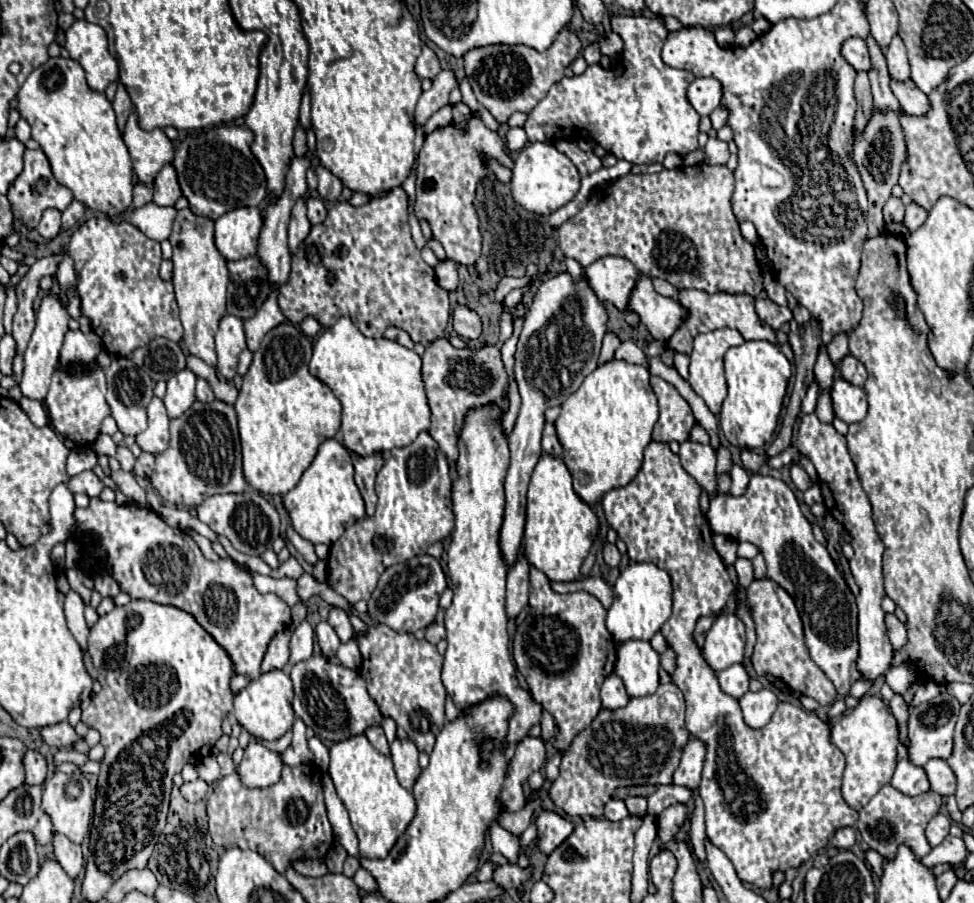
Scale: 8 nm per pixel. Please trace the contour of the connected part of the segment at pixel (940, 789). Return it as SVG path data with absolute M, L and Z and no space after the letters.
M939 758L929 760L925 764L925 772L933 792L937 792L939 796L951 796L955 792L955 774L945 760L939 760Z

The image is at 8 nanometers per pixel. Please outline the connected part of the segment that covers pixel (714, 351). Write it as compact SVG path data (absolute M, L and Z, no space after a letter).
M721 328L721 330L713 330L713 332L707 332L707 334L695 336L687 382L691 384L695 394L699 394L705 400L705 404L709 406L709 410L713 414L719 414L721 404L727 396L727 382L725 382L725 374L723 374L723 356L731 346L739 346L743 342L745 342L743 336L737 330L731 330L731 328Z

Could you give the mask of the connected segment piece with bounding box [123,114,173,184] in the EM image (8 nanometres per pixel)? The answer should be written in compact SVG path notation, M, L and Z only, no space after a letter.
M131 114L127 120L123 142L129 148L133 170L143 184L153 184L159 170L173 160L171 140L163 132L141 130L135 114Z

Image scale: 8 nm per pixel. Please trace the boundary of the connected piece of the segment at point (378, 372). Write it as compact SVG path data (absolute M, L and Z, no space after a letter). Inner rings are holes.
M347 316L339 318L319 336L317 348L313 346L309 372L325 382L341 400L343 444L359 456L409 446L419 432L431 426L419 354L387 338L363 336Z

